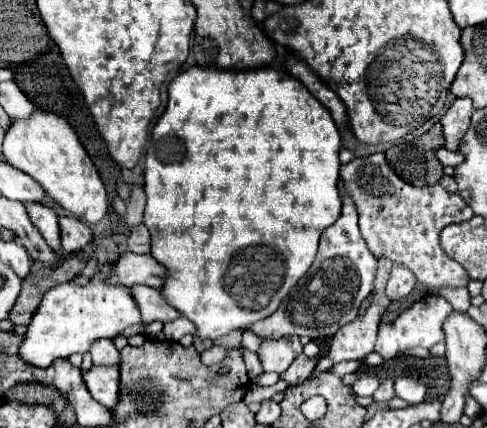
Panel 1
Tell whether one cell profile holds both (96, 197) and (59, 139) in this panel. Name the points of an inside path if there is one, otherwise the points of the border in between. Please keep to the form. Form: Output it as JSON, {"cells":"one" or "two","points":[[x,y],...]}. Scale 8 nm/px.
{"cells":"one","points":[[83,199],[78,165]]}

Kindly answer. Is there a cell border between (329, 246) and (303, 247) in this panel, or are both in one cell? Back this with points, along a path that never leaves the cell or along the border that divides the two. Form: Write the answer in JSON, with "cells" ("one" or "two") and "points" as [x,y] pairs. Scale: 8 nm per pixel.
{"cells":"two","points":[[295,286],[312,266],[319,249],[319,240],[322,233],[338,220],[342,209]]}

